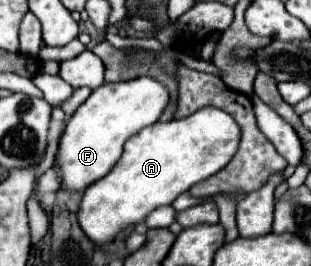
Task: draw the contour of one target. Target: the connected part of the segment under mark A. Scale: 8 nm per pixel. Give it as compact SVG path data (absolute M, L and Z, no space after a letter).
M203 107L189 117L143 127L125 143L123 157L109 175L87 187L79 209L79 225L91 241L111 241L125 227L141 223L153 209L171 205L195 183L221 171L237 153L239 139L241 127L233 115L219 107Z

